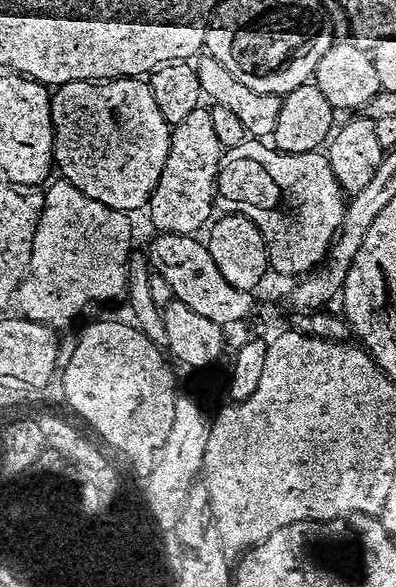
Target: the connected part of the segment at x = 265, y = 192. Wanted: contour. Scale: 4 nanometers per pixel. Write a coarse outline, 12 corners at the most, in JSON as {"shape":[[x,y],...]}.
{"shape":[[225,147],[216,206],[269,269],[309,274],[347,199],[325,153]]}

